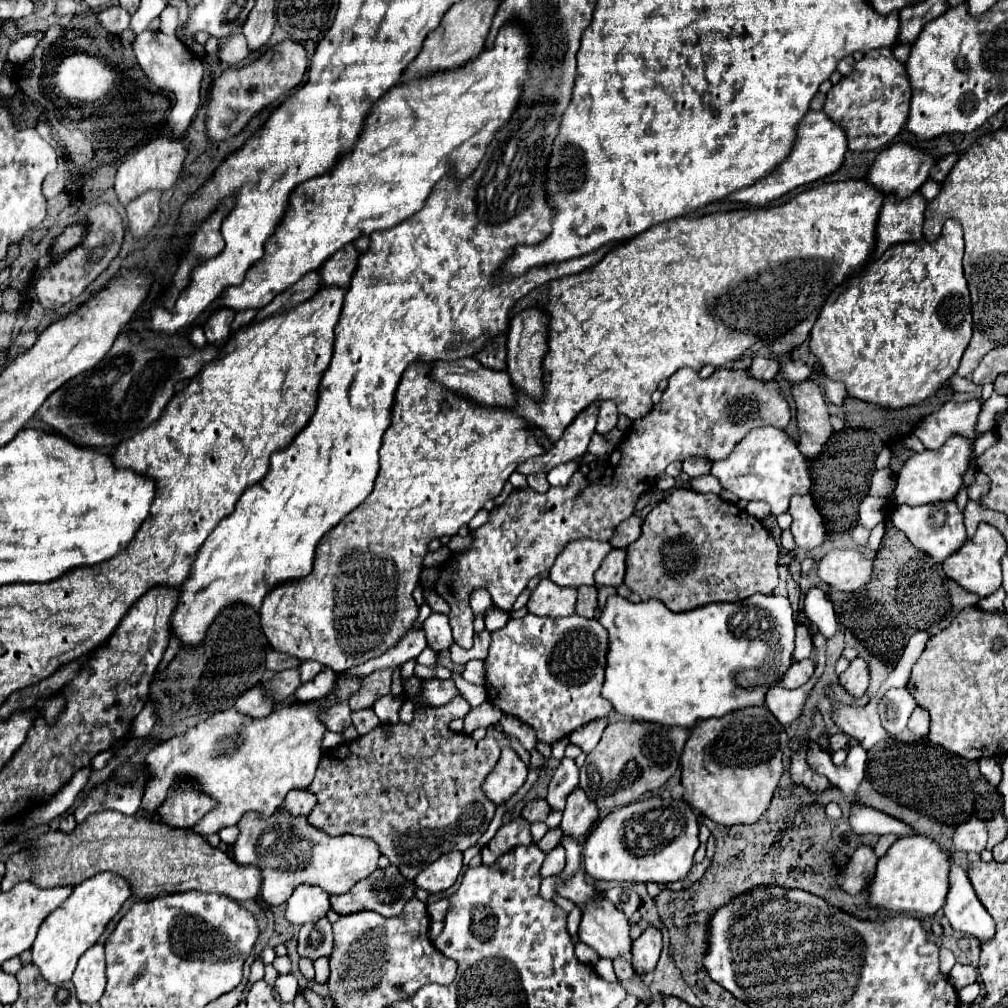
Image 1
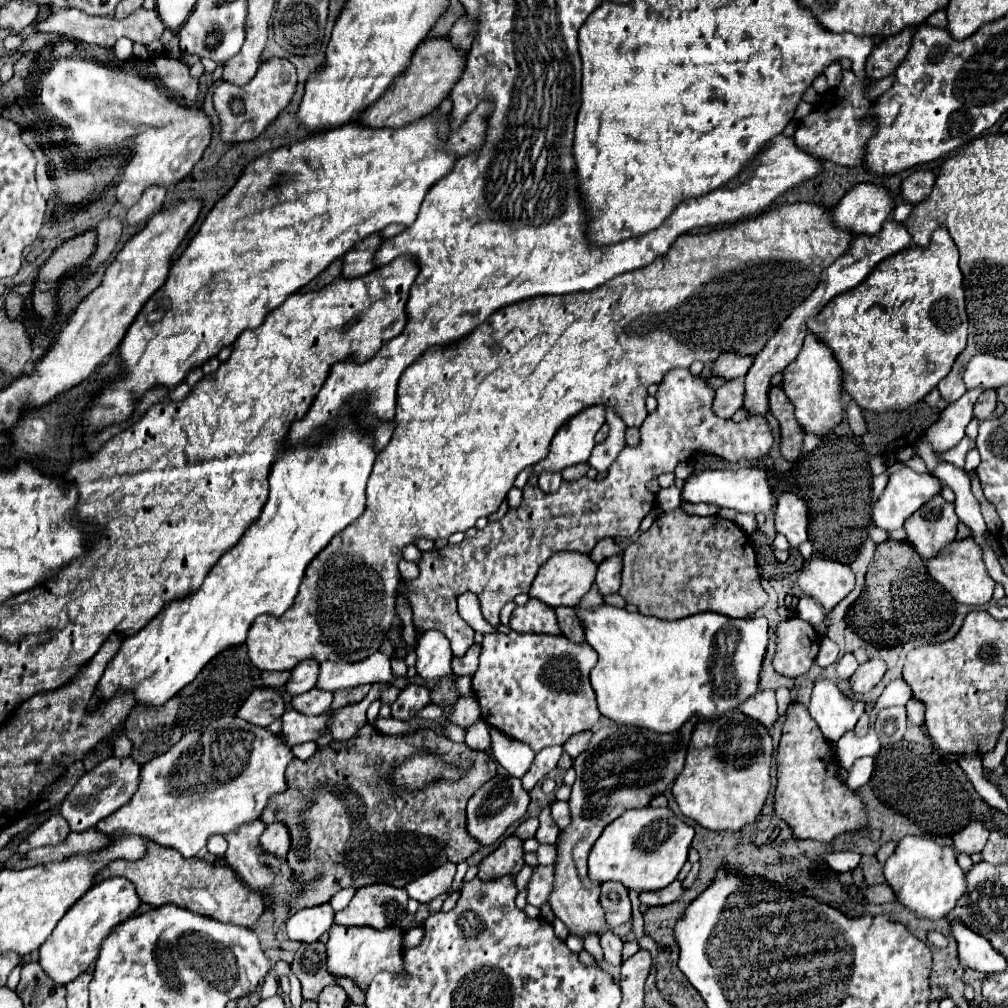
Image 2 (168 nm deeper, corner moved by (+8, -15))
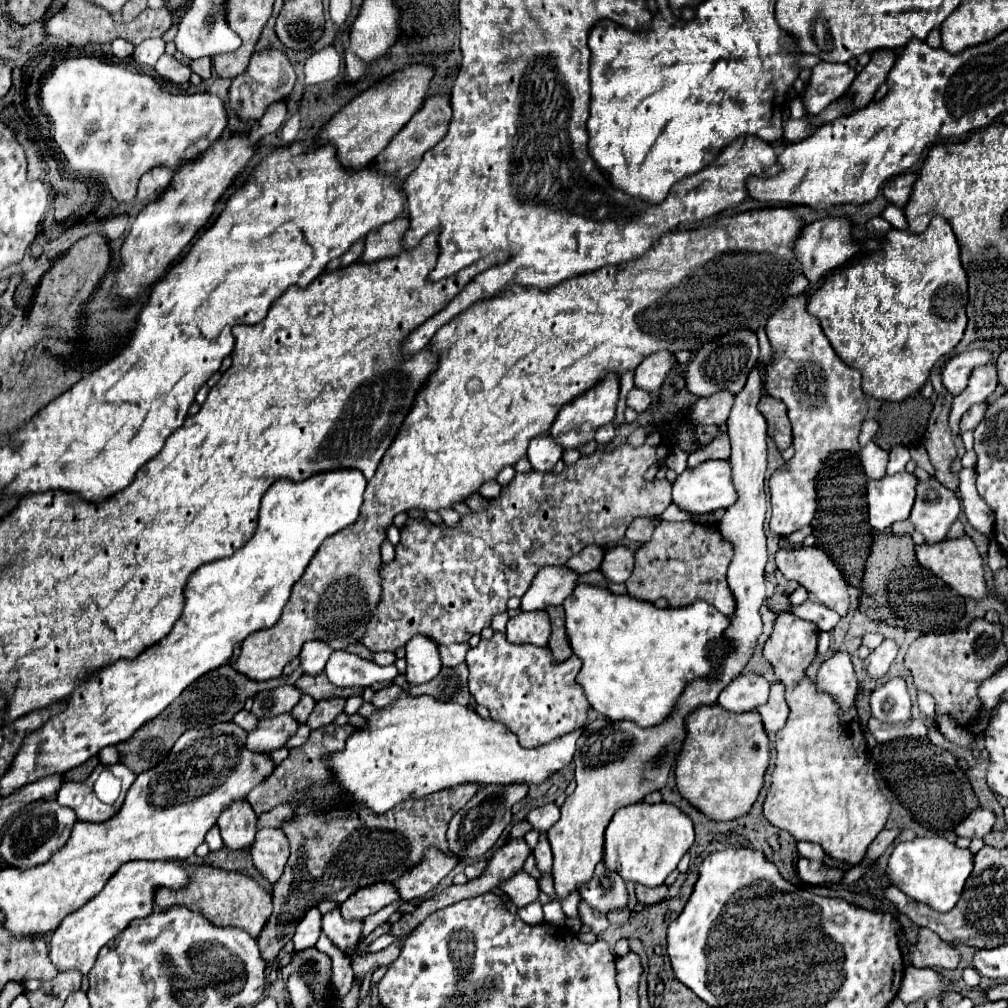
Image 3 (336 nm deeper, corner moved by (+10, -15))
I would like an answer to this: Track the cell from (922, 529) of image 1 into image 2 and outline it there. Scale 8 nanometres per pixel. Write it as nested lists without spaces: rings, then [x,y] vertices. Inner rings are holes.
[[[938,494],[918,508],[918,512],[904,522],[904,528],[908,530],[908,542],[924,560],[928,560],[956,538],[956,524],[958,516],[954,504]]]

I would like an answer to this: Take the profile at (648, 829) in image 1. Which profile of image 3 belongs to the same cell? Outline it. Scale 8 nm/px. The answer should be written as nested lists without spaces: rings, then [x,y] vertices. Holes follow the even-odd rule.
[[[660,802],[660,804],[634,804],[620,808],[604,834],[604,864],[608,870],[624,876],[626,882],[644,884],[644,886],[660,886],[666,876],[676,870],[680,858],[688,852],[694,842],[694,826],[692,820],[680,812],[676,806]]]

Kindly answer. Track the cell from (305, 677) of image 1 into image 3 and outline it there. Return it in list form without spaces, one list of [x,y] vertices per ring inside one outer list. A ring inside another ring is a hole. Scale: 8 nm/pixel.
[[[334,652],[324,668],[334,686],[372,686],[374,682],[392,682],[398,676],[396,666],[378,666],[350,652]]]

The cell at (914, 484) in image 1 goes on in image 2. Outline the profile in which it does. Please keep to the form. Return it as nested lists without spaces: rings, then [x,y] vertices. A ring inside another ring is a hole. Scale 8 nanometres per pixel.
[[[904,466],[890,476],[888,486],[872,508],[872,520],[878,528],[896,530],[936,494],[940,494],[940,480],[936,476],[930,472],[918,474]]]

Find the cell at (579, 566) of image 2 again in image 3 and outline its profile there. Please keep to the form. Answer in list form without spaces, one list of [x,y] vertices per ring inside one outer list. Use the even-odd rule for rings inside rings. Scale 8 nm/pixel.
[[[548,566],[542,568],[528,592],[522,596],[522,610],[544,610],[548,606],[560,606],[568,594],[572,594],[572,588],[578,584],[578,574],[572,572],[568,566]]]

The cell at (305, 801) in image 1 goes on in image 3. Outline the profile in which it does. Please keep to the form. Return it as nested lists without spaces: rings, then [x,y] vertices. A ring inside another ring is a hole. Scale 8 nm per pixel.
[[[262,828],[256,834],[250,854],[252,854],[254,866],[262,872],[264,878],[268,878],[274,884],[282,876],[284,864],[290,856],[288,840],[284,832],[280,832],[278,828]]]

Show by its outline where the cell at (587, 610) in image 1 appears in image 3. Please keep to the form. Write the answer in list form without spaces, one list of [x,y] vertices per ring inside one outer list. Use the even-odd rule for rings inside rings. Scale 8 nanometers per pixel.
[[[550,606],[546,612],[550,614],[550,620],[552,620],[552,636],[550,636],[548,646],[554,654],[554,660],[562,662],[574,654],[570,640],[568,640],[568,634],[566,634],[566,626],[564,626],[564,608],[562,606]]]

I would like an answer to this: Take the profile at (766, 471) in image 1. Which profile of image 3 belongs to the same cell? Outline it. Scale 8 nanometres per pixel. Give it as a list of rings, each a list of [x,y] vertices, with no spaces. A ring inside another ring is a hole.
[[[706,460],[696,468],[686,468],[672,484],[672,502],[694,514],[708,514],[736,504],[738,492],[732,484],[732,466],[728,460]]]

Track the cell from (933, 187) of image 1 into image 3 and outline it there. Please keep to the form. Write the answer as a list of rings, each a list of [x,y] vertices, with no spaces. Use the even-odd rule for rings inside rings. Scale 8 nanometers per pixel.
[[[890,204],[890,206],[882,212],[882,216],[884,216],[894,228],[898,228],[898,230],[906,230],[906,228],[908,228],[902,208],[898,208],[898,206],[894,206],[894,204]]]

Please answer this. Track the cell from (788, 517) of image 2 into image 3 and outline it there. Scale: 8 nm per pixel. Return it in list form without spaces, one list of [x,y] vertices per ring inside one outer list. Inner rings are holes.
[[[804,296],[788,300],[766,324],[774,360],[766,366],[764,390],[780,398],[788,406],[788,416],[794,430],[796,454],[770,478],[772,518],[770,530],[778,536],[788,536],[808,526],[816,512],[814,478],[824,462],[836,450],[860,452],[858,434],[866,414],[866,396],[860,388],[860,372],[846,366],[824,336],[820,322],[806,312]]]

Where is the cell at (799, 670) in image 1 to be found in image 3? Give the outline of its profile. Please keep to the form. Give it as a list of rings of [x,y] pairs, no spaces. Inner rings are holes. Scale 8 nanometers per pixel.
[[[780,682],[772,684],[770,698],[764,706],[758,708],[766,732],[778,732],[788,718],[788,704],[784,700],[784,686]]]

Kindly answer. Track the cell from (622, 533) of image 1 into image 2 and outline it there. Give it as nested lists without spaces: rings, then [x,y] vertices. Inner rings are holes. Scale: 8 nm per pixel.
[[[606,538],[606,540],[600,540],[600,542],[594,546],[594,550],[590,552],[590,558],[592,558],[596,564],[600,564],[602,560],[606,560],[606,558],[610,558],[610,556],[614,556],[614,554],[620,554],[620,548],[616,546],[616,542],[614,542],[612,538]]]

